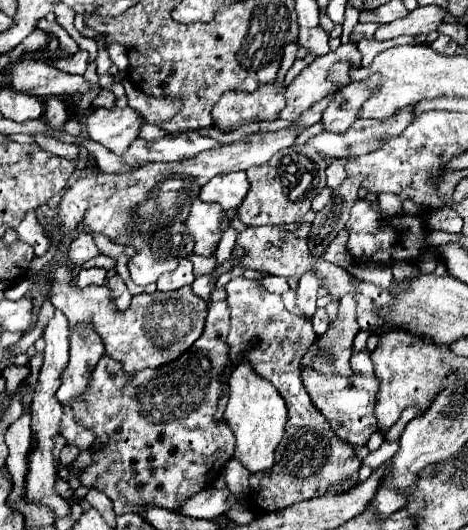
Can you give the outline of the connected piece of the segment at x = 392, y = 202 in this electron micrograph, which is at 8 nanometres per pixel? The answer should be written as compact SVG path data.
M390 193L378 194L378 203L383 217L393 217L393 215L403 213L402 202L396 195Z

